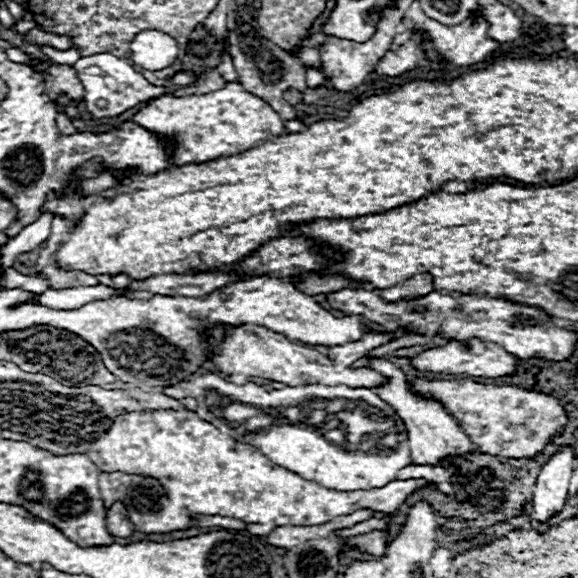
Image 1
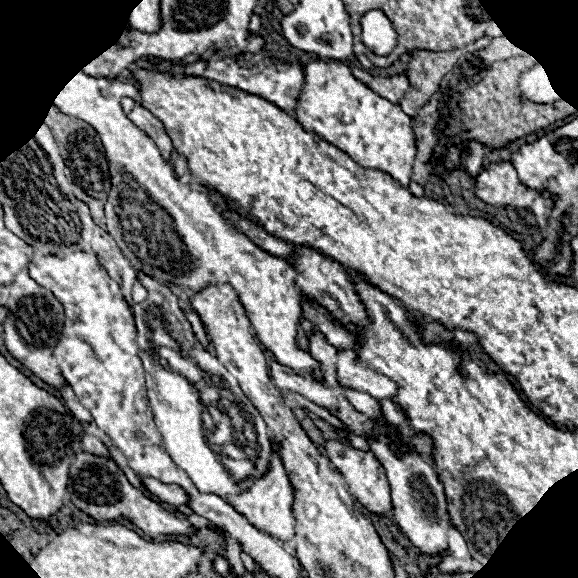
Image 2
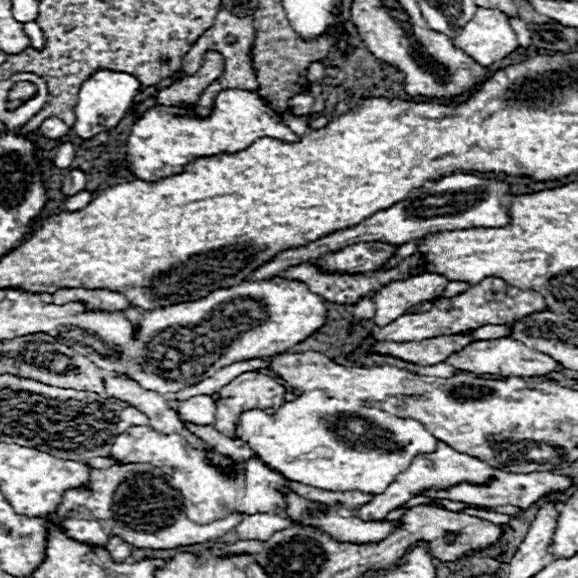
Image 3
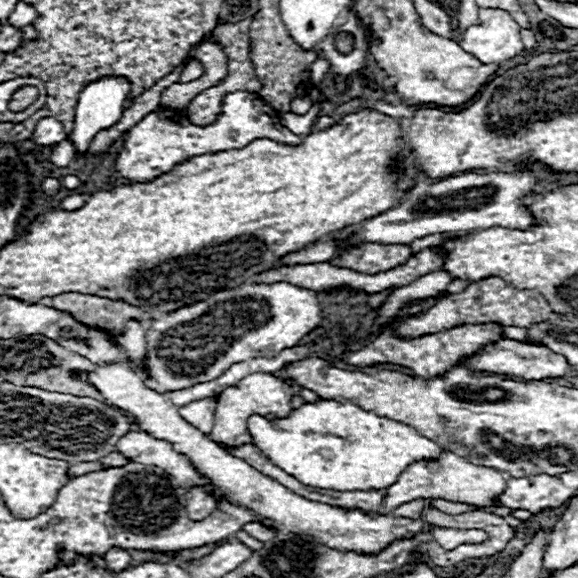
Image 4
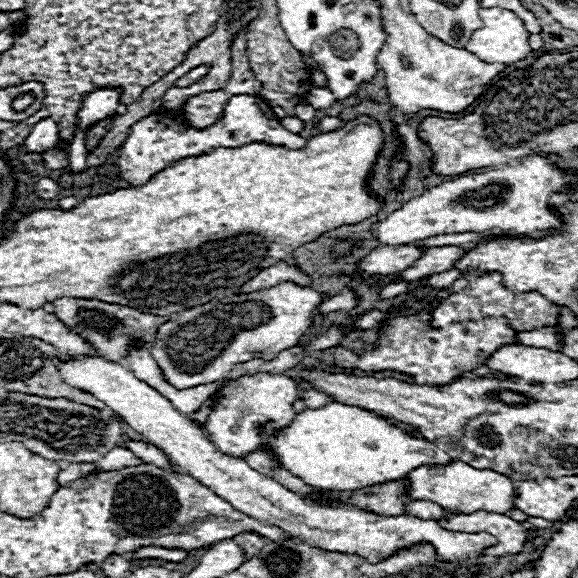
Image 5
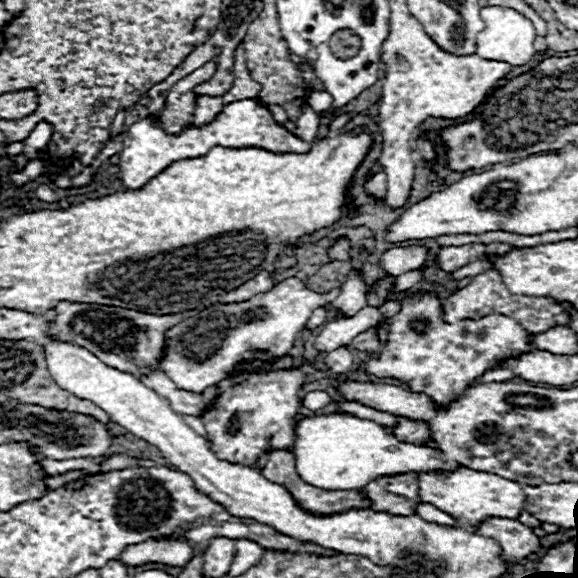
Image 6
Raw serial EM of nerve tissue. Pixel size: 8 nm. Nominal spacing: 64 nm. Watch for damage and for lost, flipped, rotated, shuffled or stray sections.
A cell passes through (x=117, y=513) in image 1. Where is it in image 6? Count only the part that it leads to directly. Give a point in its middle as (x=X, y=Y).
(x=114, y=575)

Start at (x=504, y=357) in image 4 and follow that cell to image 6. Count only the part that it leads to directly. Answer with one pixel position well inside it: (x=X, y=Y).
(x=537, y=367)

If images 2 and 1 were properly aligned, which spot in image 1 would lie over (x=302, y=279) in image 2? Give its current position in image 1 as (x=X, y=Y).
(x=290, y=273)

